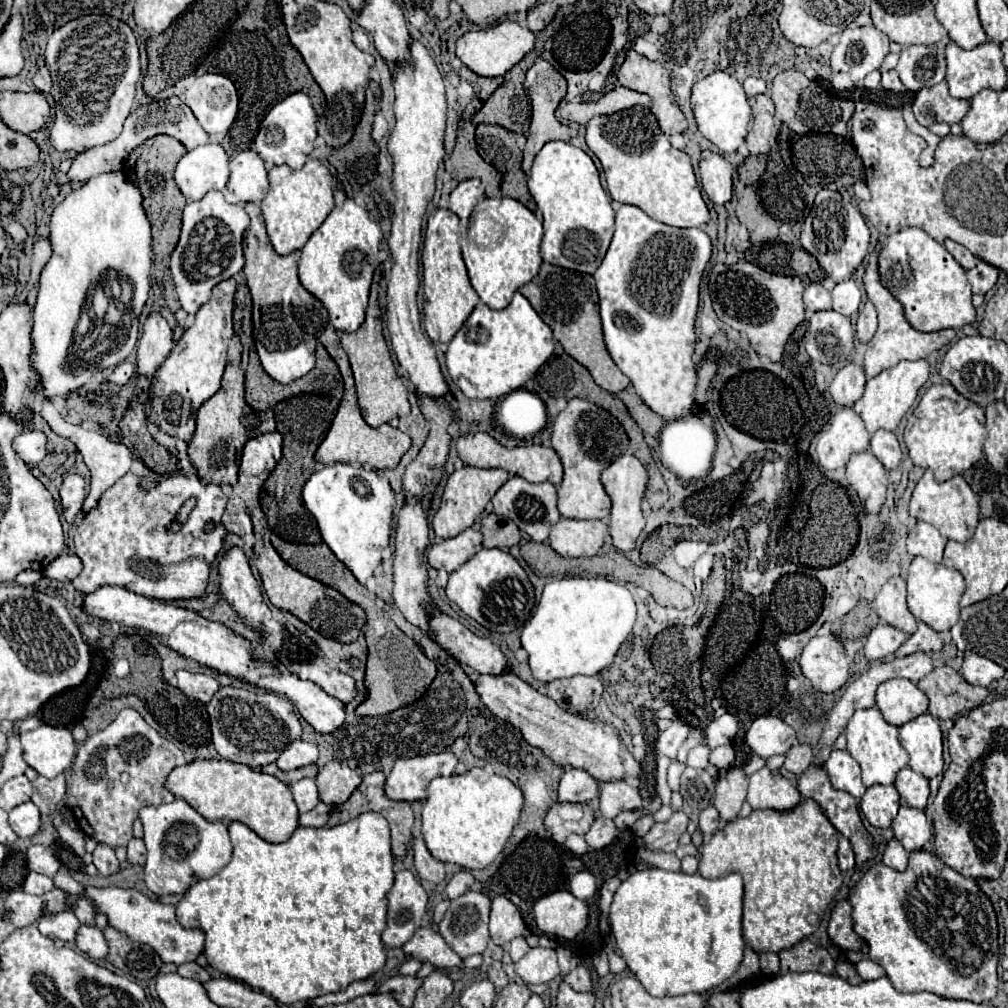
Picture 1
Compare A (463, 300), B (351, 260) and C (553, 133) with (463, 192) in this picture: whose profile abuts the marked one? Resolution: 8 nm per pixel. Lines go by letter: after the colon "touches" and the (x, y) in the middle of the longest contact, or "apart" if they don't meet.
A: touches (456, 216)
B: apart
C: apart

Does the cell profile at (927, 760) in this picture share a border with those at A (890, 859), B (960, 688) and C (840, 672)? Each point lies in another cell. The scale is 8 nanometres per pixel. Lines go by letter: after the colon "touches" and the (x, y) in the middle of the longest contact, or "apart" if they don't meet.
A: apart
B: touches (933, 716)
C: apart

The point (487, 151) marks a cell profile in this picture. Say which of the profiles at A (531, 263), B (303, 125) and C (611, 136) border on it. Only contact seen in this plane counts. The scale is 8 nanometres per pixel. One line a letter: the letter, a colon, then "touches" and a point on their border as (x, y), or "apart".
A: touches (520, 202)
B: apart
C: apart

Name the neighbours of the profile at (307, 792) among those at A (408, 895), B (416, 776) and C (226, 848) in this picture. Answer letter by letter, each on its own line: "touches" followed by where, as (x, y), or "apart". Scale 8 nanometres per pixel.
A: apart
B: apart
C: apart

